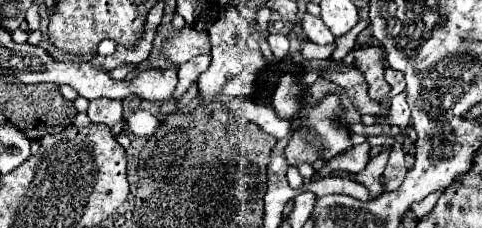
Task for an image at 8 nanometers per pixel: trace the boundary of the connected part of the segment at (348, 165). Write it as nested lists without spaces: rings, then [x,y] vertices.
[[[364,142],[335,156],[320,171],[316,171],[311,164],[306,162],[302,163],[298,169],[300,169],[300,174],[305,182],[311,178],[312,180],[321,180],[338,170],[358,173],[366,167],[370,149],[371,147]]]

